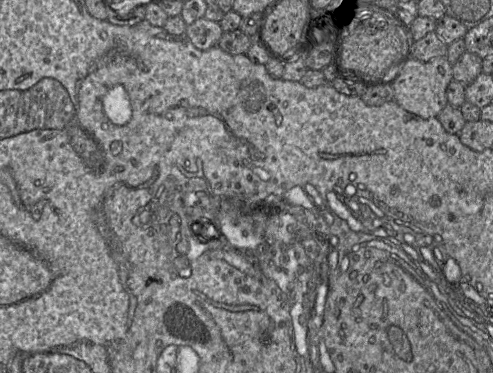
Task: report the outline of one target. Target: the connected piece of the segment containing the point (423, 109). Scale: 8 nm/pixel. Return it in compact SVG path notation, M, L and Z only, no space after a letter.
M436 57L429 61L411 58L404 64L398 77L389 84L393 88L394 101L398 105L409 113L429 119L438 116L448 105L446 91L452 80L452 63L446 57Z

